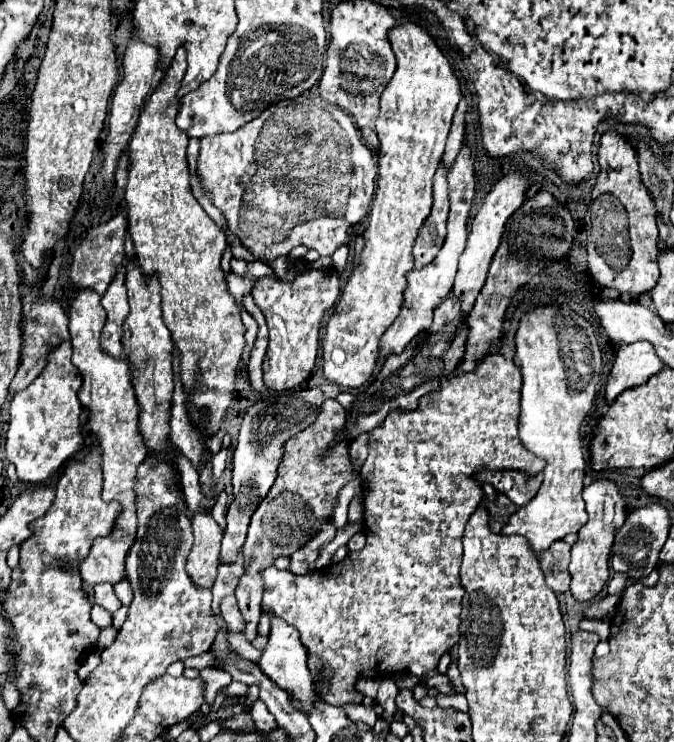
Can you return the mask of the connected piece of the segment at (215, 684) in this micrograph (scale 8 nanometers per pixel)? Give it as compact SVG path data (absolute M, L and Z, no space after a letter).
M211 667L203 669L203 671L201 671L201 677L205 679L205 699L207 699L209 703L213 703L217 691L219 691L221 687L225 687L225 685L231 683L231 675L227 675L225 671L219 671L219 669L211 669Z

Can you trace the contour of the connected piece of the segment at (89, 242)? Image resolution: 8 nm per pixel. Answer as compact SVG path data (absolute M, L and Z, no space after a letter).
M125 211L115 215L111 221L89 229L85 239L75 249L73 263L69 267L69 271L71 271L71 287L91 287L99 295L103 295L107 291L111 279L117 273L117 267L121 267L123 259L125 259L125 251L123 251L125 231L127 231L127 215L125 215Z

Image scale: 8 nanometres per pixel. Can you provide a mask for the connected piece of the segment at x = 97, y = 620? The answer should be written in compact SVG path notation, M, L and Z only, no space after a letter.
M95 603L93 609L91 609L91 621L93 621L97 627L107 627L107 625L111 625L111 615L109 615L103 607L99 607L99 605Z

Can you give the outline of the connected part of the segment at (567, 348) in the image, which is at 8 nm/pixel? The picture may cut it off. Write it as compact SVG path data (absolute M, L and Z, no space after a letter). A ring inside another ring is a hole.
M539 305L529 309L519 323L515 335L515 359L521 363L521 443L547 461L543 483L537 495L511 515L501 533L525 535L535 553L547 549L553 541L567 533L577 533L587 523L585 501L581 497L585 477L585 449L581 427L587 421L595 399L597 381L603 369L603 351L597 327L583 315L561 315L555 305ZM543 313L549 315L543 319Z

